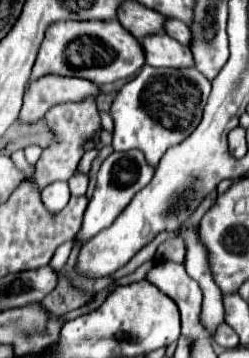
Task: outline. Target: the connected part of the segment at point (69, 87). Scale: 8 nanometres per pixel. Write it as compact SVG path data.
M43 75L35 81L27 83L23 95L23 107L19 113L19 123L37 123L47 109L61 101L81 101L89 93L99 95L97 85L77 77L63 77L63 75Z

